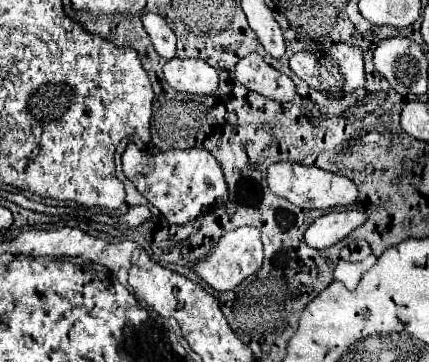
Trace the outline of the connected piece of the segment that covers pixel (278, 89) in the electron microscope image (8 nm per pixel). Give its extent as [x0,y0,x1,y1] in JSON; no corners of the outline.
[236,54,296,102]

